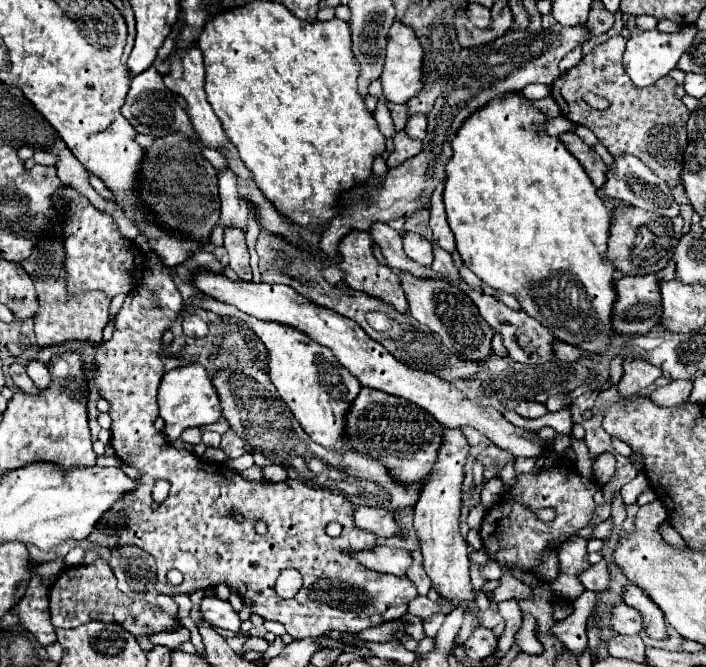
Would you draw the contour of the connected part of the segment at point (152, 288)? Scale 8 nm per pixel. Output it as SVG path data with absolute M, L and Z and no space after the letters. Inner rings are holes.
M154 251L146 253L144 283L142 283L136 291L132 291L132 293L126 297L126 301L124 301L124 305L122 305L120 313L116 315L116 329L114 329L112 339L110 339L108 343L102 343L102 345L98 347L98 351L96 351L96 355L94 355L94 385L96 385L98 393L100 393L100 397L104 397L104 399L110 403L110 411L108 411L108 413L110 413L110 417L112 417L112 429L110 429L112 439L110 439L110 445L114 447L116 457L118 457L124 465L132 465L132 467L140 469L140 471L142 471L142 477L138 479L138 489L136 489L136 491L132 491L132 493L124 495L124 499L120 499L120 503L116 503L110 511L106 511L106 513L100 517L100 521L96 523L96 527L94 527L92 535L90 535L90 541L92 541L92 543L96 543L96 545L100 545L100 547L106 547L106 549L116 547L116 545L136 545L136 547L140 547L140 549L148 551L148 553L156 559L156 567L158 567L158 583L156 583L156 591L158 591L158 593L164 593L164 595L194 593L194 591L198 591L198 589L212 589L212 587L216 587L218 583L226 583L232 591L236 591L236 593L242 597L242 601L244 601L244 605L246 605L246 607L252 607L252 611L254 611L254 613L258 613L262 619L272 619L272 621L282 623L282 625L286 627L286 633L288 633L288 635L292 635L294 639L304 639L304 637L314 637L314 635L318 637L318 635L324 635L326 631L332 631L332 629L336 629L336 631L348 631L348 633L360 633L360 631L364 631L364 629L368 629L368 627L376 627L376 625L386 623L386 621L402 619L402 617L406 615L406 611L408 611L408 603L410 603L412 599L416 599L416 597L418 597L416 585L414 585L408 577L404 577L404 579L396 579L396 575L388 577L388 575L384 575L384 573L370 571L370 569L362 567L362 565L360 565L356 559L352 559L350 555L342 553L342 549L348 549L348 547L352 547L352 549L358 549L358 551L360 551L360 549L370 549L372 545L376 545L376 535L372 535L372 533L368 533L368 531L360 531L360 529L356 527L356 523L354 523L354 519L352 519L354 505L352 505L348 499L344 499L342 495L334 495L332 491L306 487L304 483L296 483L296 481L292 481L292 479L286 479L286 481L282 481L282 483L248 481L248 479L240 477L236 471L228 469L226 465L222 467L220 463L208 463L208 467L206 467L206 465L202 463L202 459L198 459L194 453L174 449L174 447L164 439L164 435L162 435L162 433L158 433L158 431L154 429L154 419L158 417L156 389L158 389L160 379L162 379L162 375L164 375L164 363L162 363L162 359L160 359L160 351L162 351L162 347L160 347L160 345L162 345L162 335L164 335L164 331L168 331L168 329L174 325L174 321L178 319L178 315L180 315L180 311L182 311L182 309L184 309L184 303L182 303L180 291L176 289L176 285L174 285L172 277L170 277L170 271L168 271L168 269L162 269L162 267L158 265L158 255L156 255ZM152 301L160 301L160 305L162 305L162 307L154 307L154 305L152 305ZM156 479L168 479L168 481L170 481L170 485L172 485L172 489L170 489L168 499L166 499L162 505L158 505L158 507L154 509L154 507L152 507L152 503L154 503L154 499L152 499L152 487L154 487ZM232 509L238 509L238 511L244 515L244 521L242 521L242 523L238 523L238 521L230 515L230 511L232 511ZM258 519L264 519L264 521L266 521L266 525L268 525L266 535L258 535L258 533L254 533L254 523L256 523ZM328 521L338 521L338 523L342 525L342 533L340 533L338 537L328 537L328 535L326 535L324 527L326 527L326 523L328 523ZM170 569L178 569L178 571L184 575L184 581L182 581L182 585L178 585L178 589L174 589L174 587L168 587L168 585L166 585L166 575L168 575L168 571L170 571ZM282 569L296 569L296 571L300 571L300 575L302 575L302 579L304 579L304 583L302 583L300 591L298 591L298 593L296 593L296 597L292 597L292 599L280 599L280 597L276 595L276 591L274 591L274 583L276 583L278 575L282 573Z

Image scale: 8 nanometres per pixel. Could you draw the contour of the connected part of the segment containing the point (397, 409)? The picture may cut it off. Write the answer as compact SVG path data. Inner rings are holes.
M362 389L346 415L346 439L354 445L354 451L380 459L400 483L422 481L432 463L436 463L436 451L440 451L444 425L436 423L422 407L388 395L376 389Z

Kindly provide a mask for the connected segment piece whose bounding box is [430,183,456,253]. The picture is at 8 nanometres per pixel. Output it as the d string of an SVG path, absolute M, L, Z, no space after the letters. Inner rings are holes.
M444 183L436 185L436 189L432 193L432 199L430 199L430 229L434 231L434 241L442 249L452 253L456 249L456 241L454 241L454 235L452 235L452 229L450 229L448 221L444 221L446 215L444 215L442 195L444 195Z

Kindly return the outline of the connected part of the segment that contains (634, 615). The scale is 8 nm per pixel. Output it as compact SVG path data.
M616 605L610 609L610 629L618 635L638 635L642 631L640 613L628 605Z

